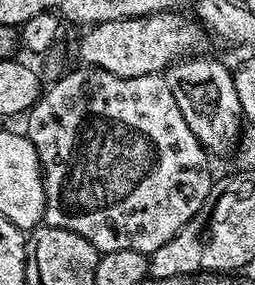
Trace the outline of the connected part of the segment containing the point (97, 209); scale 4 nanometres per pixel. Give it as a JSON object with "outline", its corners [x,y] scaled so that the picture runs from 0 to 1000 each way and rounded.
{"outline":[[[318,228],[314,246],[275,242],[251,253],[184,305],[180,323],[161,326],[153,351],[129,365],[125,382],[102,404],[110,446],[102,467],[157,551],[157,575],[173,618],[173,772],[169,789],[286,807],[306,828],[353,842],[369,870],[396,891],[416,884],[478,884],[522,877],[588,895],[651,842],[682,842],[698,814],[714,814],[722,789],[753,768],[792,730],[808,688],[824,674],[839,635],[839,607],[816,586],[824,544],[800,509],[769,488],[761,463],[745,463],[745,435],[714,407],[667,309],[651,309],[651,281],[627,260],[576,260],[573,267],[447,267],[447,253],[416,253],[380,232]]]}

